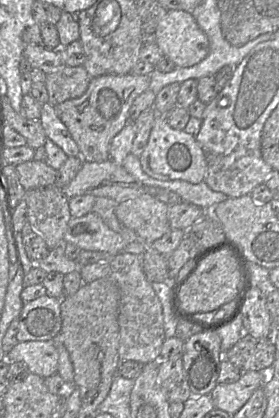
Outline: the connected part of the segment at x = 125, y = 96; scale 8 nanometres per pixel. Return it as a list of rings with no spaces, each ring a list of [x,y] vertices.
[[[105,74],[92,77],[85,93],[66,100],[55,107],[59,119],[66,126],[77,144],[80,156],[86,162],[110,159],[110,143],[113,137],[128,123],[129,108],[133,101],[150,86],[150,75]]]

